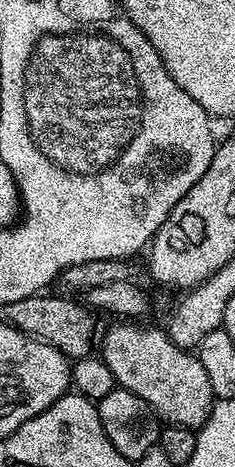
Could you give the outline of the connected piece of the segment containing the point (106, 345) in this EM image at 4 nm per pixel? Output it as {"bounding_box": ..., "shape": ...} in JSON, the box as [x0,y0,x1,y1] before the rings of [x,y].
{"bounding_box":[101,321,216,429],"shape":[[[135,321],[116,324],[101,335],[101,358],[105,365],[109,365],[109,373],[113,373],[116,384],[129,393],[137,393],[137,397],[149,404],[164,424],[192,429],[202,427],[211,415],[216,398],[213,385],[209,385],[209,373],[205,373],[205,365],[201,365],[198,354],[179,348],[166,330],[139,327],[143,325]]]}

